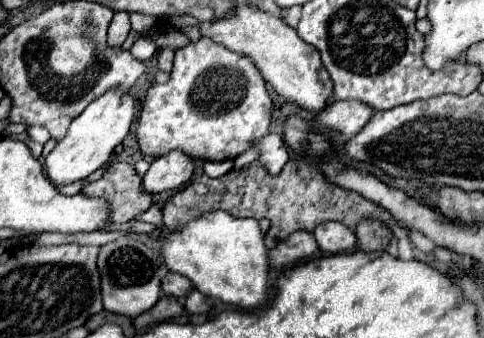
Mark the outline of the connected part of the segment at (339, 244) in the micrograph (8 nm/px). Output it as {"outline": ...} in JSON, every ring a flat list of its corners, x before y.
{"outline":[[340,222,318,224,314,236,324,254,344,254,344,252,354,252,358,248,354,230,350,230]]}

